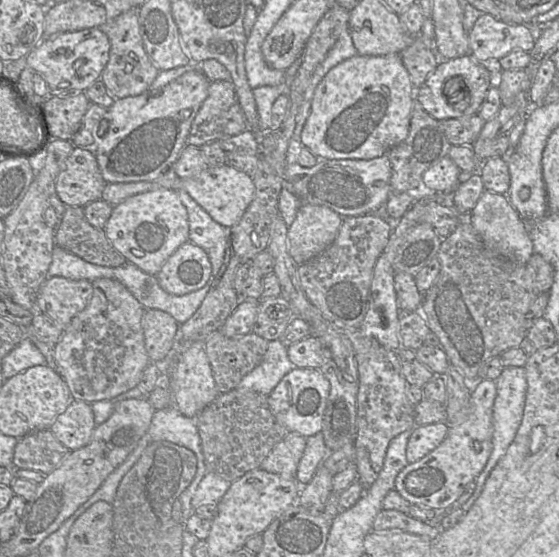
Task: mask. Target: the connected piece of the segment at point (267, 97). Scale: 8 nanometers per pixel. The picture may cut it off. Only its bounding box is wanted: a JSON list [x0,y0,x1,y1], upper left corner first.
[252,52,302,133]

